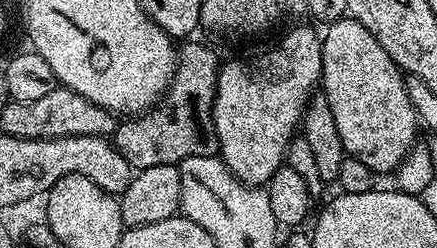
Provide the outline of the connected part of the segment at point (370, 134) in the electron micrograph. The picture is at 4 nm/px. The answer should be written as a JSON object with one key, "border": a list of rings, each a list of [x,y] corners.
{"border":[[[351,17],[327,24],[320,48],[322,93],[334,113],[345,156],[362,161],[377,173],[395,172],[418,143],[418,120],[414,105],[410,105],[405,76],[374,34]]]}

